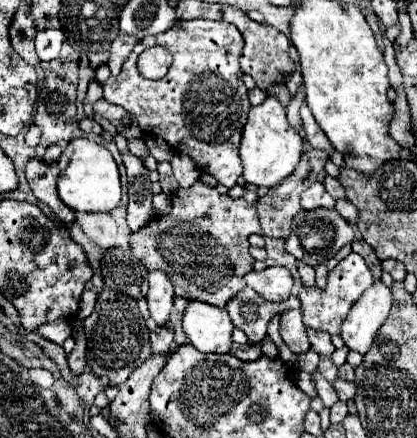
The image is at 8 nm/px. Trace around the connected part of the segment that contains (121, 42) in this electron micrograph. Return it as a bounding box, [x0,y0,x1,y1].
[108,33,138,77]

